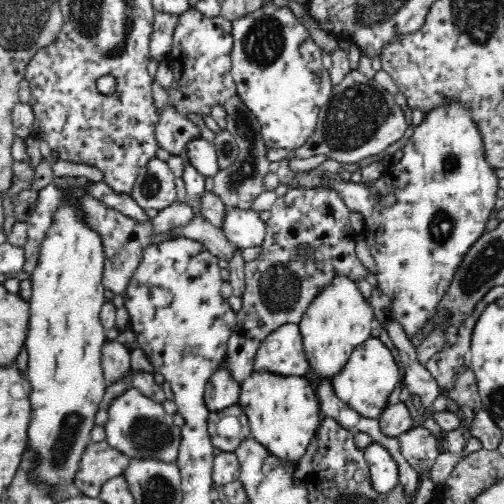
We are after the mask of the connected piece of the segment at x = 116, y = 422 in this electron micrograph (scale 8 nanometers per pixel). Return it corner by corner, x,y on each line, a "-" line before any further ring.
136,387
116,396
108,409
109,417
105,425
106,440
118,450
132,457
160,457
164,461
176,461
180,446
180,427
173,423
162,403
156,402

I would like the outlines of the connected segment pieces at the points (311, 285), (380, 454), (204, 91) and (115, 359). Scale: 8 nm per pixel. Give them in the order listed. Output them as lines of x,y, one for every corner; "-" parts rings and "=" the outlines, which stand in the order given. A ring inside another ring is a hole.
328,183
317,187
291,187
284,196
277,198
270,208
270,218
264,221
265,233
263,238
264,247
262,254
256,260
247,262
244,265
246,276
246,287
242,298
241,309
237,312
237,324
234,332
228,340
228,350
222,363
232,369
232,375
236,381
241,383
254,371
254,358
260,348
260,344
268,334
272,334
276,328
284,324
292,323
298,325
308,306
314,302
320,290
330,287
336,278
344,277
354,283
360,282
362,278
368,278
368,269
356,256
356,238
358,233
350,223
351,210
334,187
-
298,243
310,243
314,250
309,260
295,258
293,248
=
375,442
364,448
364,456
368,461
372,484
376,490
388,494
399,486
400,469
398,469
398,463
385,446
=
196,9
180,14
174,34
172,51
168,63
174,73
174,85
166,90
168,105
176,105
182,115
211,112
211,107
222,105
234,92
231,76
232,21
216,16
209,18
=
117,339
108,340
101,350
102,370
108,384
122,380
131,371
131,349

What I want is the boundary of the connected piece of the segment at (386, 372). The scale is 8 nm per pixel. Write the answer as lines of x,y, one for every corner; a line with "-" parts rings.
370,337
355,348
344,370
332,380
332,386
336,395
348,403
352,410
360,413
360,416
377,419
388,406
388,398
399,382
398,369
390,348
380,340
380,337

